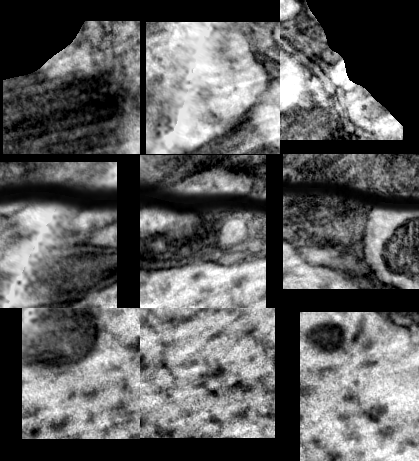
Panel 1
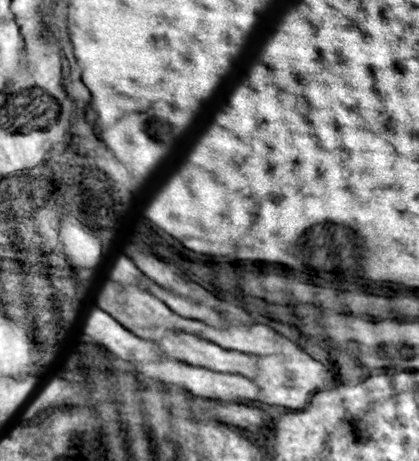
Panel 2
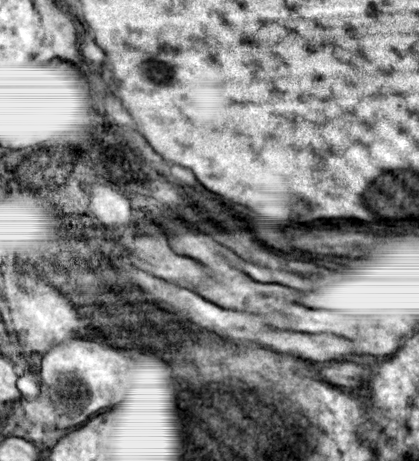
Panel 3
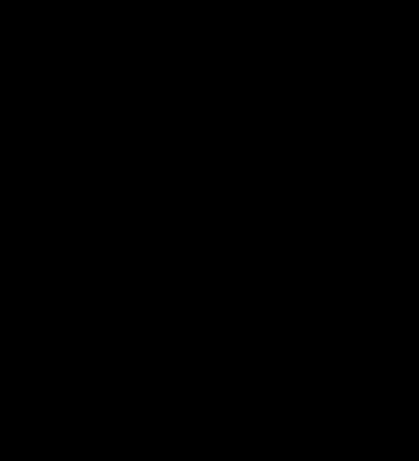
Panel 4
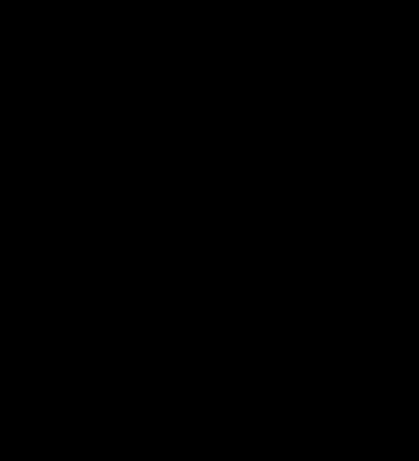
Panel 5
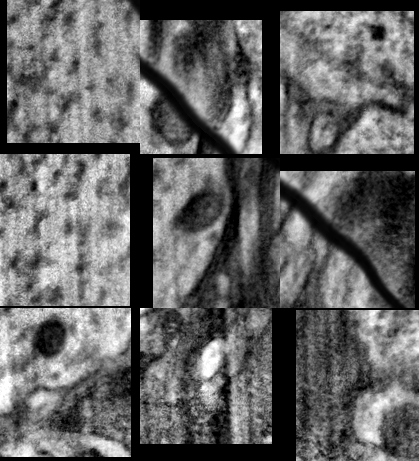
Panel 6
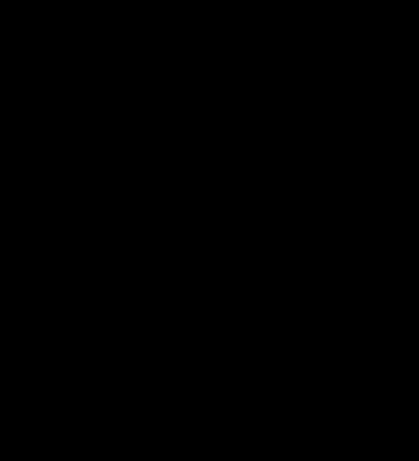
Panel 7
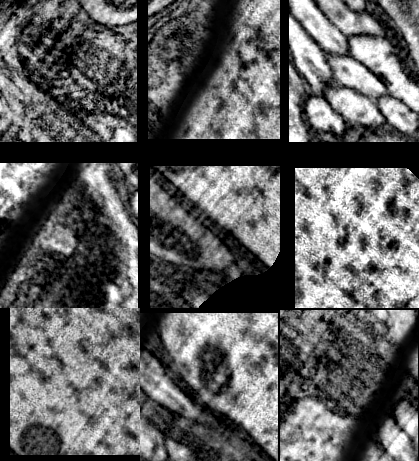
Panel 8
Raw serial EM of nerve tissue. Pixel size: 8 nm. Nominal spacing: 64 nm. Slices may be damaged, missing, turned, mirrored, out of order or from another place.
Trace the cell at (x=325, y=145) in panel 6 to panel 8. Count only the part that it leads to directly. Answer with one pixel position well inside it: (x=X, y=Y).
(x=322, y=116)

